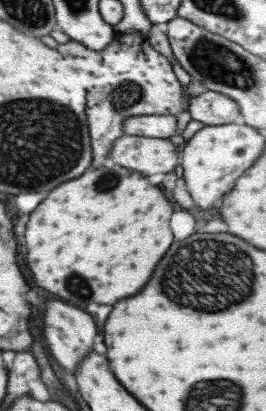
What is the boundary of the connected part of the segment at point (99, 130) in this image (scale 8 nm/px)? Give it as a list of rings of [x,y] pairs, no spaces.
[[[115,32],[109,45],[101,51],[91,51],[80,41],[70,39],[64,45],[58,45],[58,51],[64,55],[68,63],[76,68],[83,77],[85,87],[85,116],[90,137],[90,148],[93,155],[91,167],[101,167],[103,159],[108,157],[113,143],[123,134],[123,121],[129,117],[139,116],[175,116],[188,109],[188,98],[183,96],[181,83],[175,78],[169,62],[154,51],[147,38],[139,34]]]

